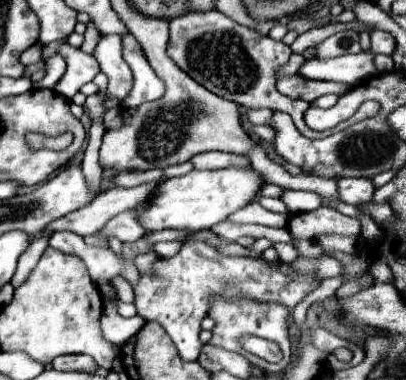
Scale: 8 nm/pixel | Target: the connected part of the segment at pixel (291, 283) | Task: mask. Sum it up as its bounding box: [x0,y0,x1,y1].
[134,241,322,361]

